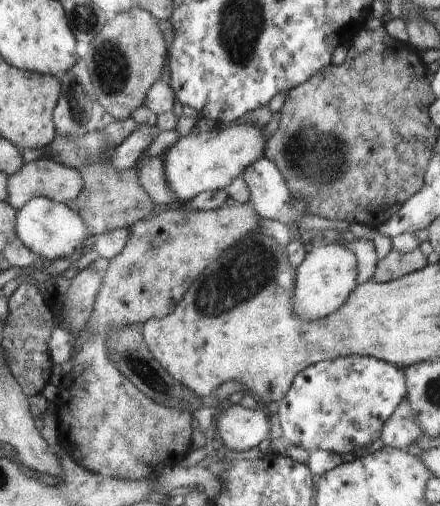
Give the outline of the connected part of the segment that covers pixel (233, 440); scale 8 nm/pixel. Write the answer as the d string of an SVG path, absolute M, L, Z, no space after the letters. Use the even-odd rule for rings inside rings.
M232 404L228 409L220 409L212 426L219 442L237 452L257 447L269 437L271 425L263 410L251 411L240 404Z

